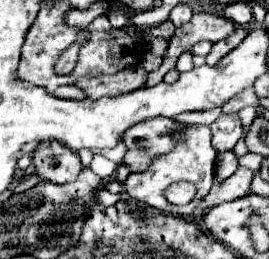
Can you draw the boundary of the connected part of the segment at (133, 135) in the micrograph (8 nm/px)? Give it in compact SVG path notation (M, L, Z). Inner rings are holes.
M151 118L131 126L123 134L123 142L127 146L125 164L129 164L133 172L147 170L153 156L167 154L175 146L173 136L177 134L177 126L179 122L171 118Z

